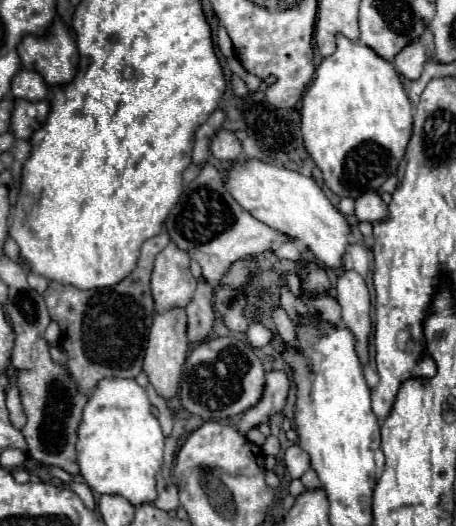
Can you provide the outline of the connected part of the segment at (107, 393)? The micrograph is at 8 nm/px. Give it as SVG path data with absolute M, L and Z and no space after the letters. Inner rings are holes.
M102 380L94 388L78 428L76 452L80 474L98 496L118 494L132 506L154 502L156 474L164 456L164 434L150 412L144 388L136 380Z

